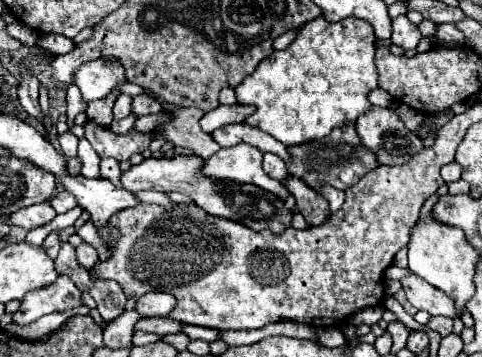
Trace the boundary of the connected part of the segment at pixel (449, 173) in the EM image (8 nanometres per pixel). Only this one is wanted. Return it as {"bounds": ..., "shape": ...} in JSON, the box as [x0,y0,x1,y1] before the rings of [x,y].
{"bounds":[441,162,461,182],"shape":[[[451,162],[451,164],[445,164],[441,168],[441,176],[445,182],[455,182],[461,178],[461,166],[457,162]]]}

